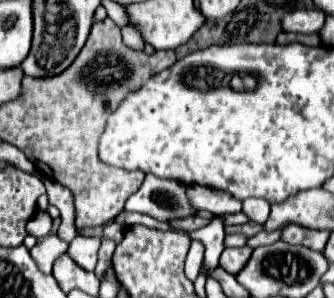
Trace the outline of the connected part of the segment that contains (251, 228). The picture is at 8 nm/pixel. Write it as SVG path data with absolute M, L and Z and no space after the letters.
M250 221L250 223L246 223L246 225L228 225L228 227L226 227L226 233L244 233L246 237L252 237L252 235L260 233L262 229L264 229L264 227L262 227L260 223Z

